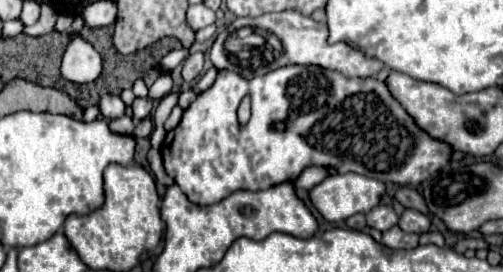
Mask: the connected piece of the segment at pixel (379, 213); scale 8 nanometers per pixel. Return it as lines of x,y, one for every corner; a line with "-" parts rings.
376,206
366,214
366,222
370,228
376,228
380,232
390,230
392,226
398,224
398,216
392,206

